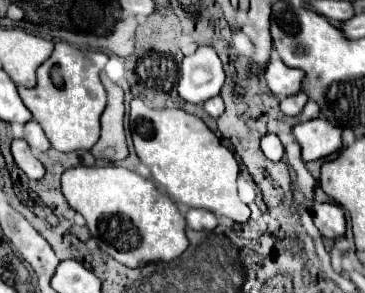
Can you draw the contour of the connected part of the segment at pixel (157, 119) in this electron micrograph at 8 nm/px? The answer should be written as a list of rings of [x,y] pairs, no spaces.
[[[135,98],[131,100],[131,138],[141,162],[151,168],[155,182],[175,202],[187,204],[191,208],[205,208],[205,210],[211,210],[215,216],[225,216],[241,224],[249,220],[249,208],[237,196],[235,180],[239,174],[239,164],[235,156],[221,144],[221,140],[205,126],[201,118],[187,114],[185,110],[169,110],[169,108],[153,110],[153,108],[147,108],[139,98]]]

